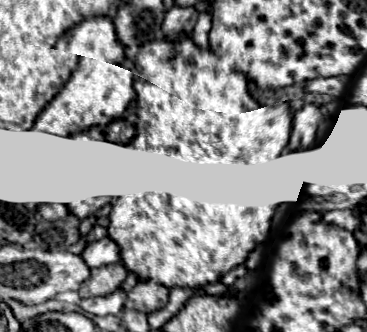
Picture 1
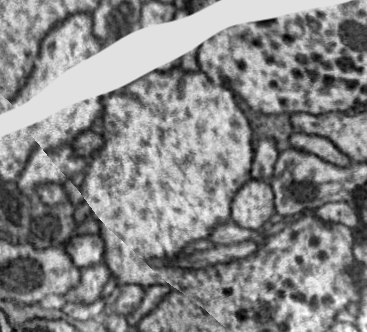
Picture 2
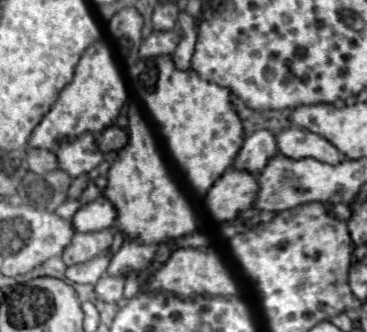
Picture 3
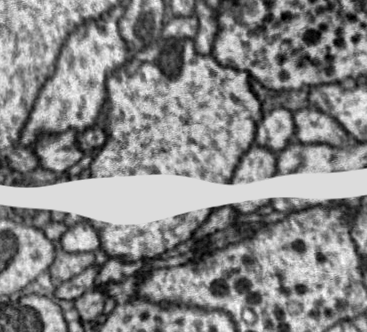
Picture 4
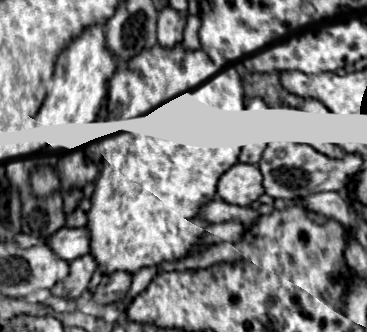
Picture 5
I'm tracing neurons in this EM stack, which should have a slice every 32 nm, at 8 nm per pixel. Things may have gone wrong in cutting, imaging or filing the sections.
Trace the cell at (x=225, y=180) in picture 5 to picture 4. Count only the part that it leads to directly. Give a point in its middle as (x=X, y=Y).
(x=256, y=170)

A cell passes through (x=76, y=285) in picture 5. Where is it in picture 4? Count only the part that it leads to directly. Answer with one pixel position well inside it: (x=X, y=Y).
(x=68, y=265)

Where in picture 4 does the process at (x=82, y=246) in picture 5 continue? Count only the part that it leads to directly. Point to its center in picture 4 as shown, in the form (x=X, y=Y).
(x=84, y=239)

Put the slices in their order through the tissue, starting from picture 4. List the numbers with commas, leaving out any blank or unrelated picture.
4, 3, 1, 2, 5

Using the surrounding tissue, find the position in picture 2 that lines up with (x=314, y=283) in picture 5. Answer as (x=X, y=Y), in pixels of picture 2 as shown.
(x=323, y=276)

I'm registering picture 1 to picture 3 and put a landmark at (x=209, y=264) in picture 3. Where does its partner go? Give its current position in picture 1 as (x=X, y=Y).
(x=223, y=315)

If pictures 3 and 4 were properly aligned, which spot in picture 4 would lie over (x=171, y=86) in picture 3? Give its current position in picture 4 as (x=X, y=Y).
(x=190, y=71)

